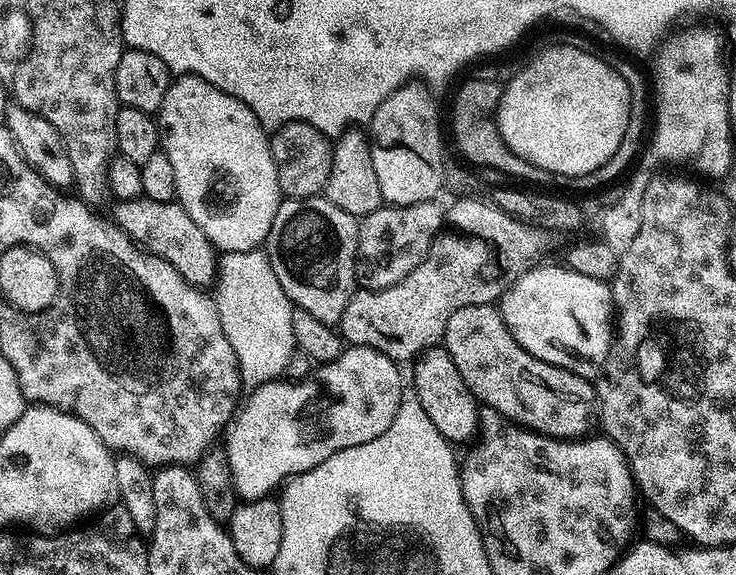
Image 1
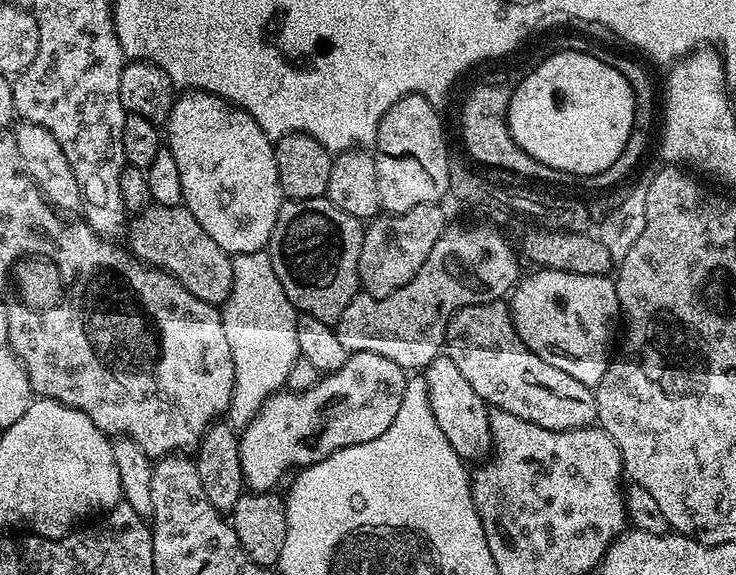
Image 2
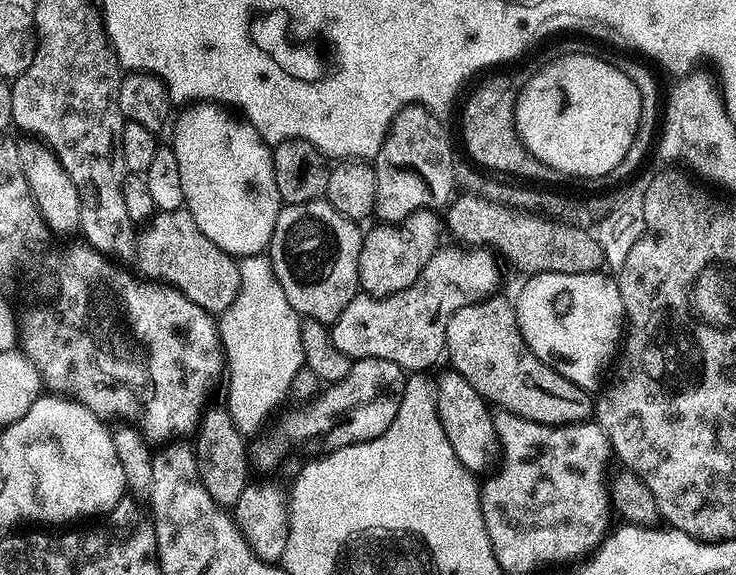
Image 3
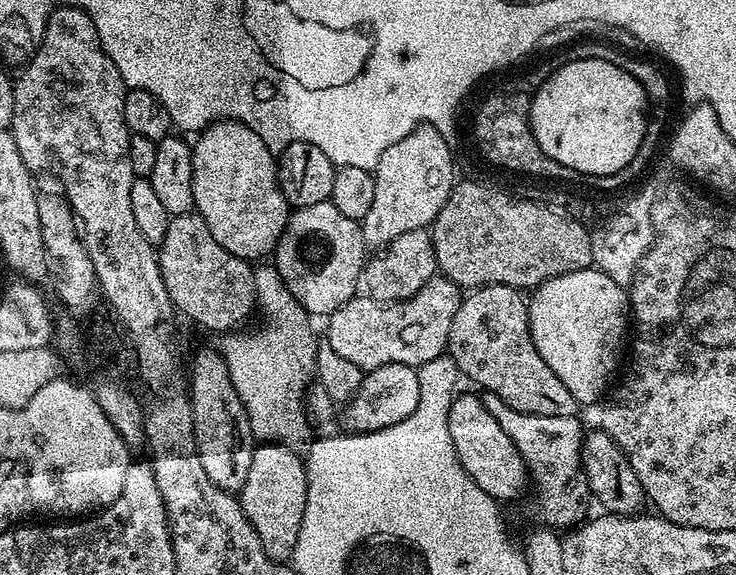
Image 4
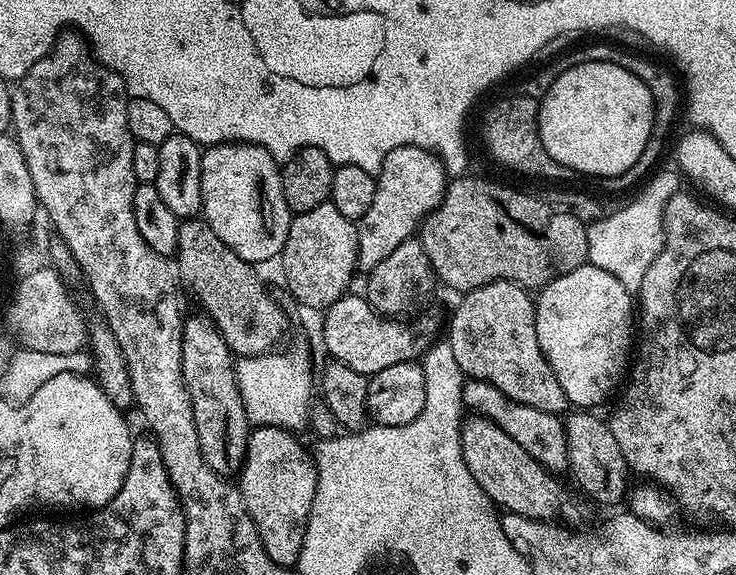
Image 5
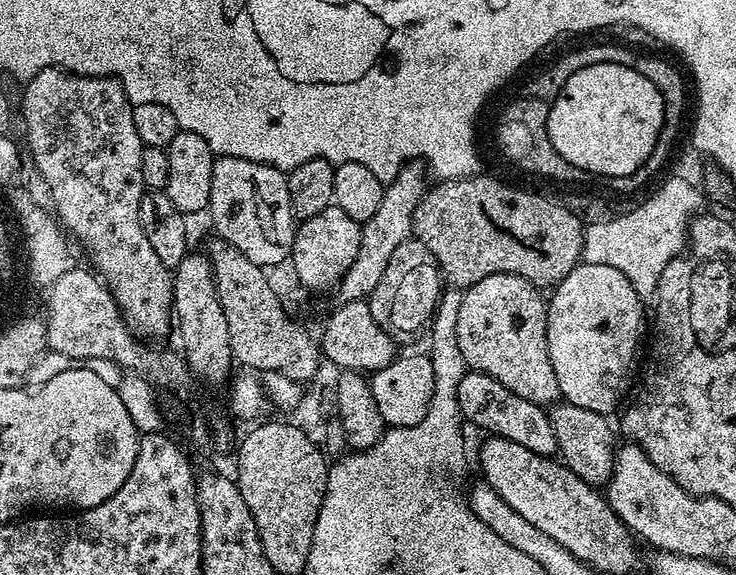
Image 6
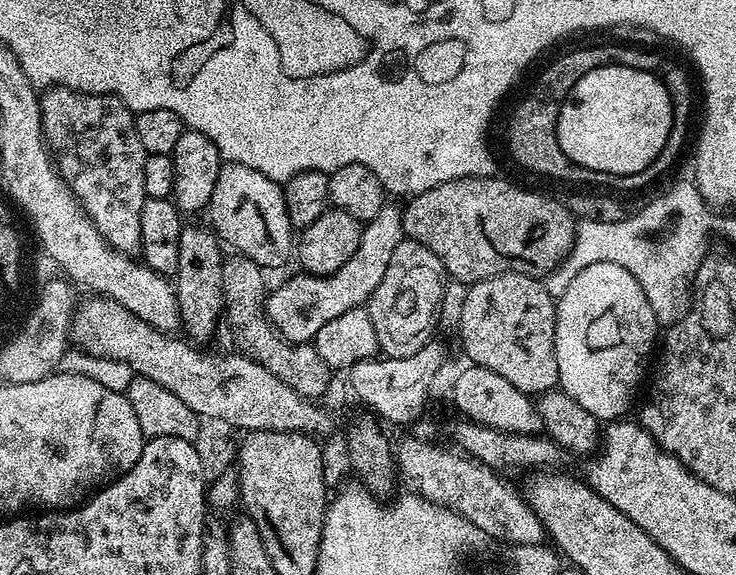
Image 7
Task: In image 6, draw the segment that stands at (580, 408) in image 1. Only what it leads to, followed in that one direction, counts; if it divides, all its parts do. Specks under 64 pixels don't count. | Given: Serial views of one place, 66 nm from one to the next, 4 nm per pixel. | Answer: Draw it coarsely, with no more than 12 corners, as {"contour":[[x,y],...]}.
{"contour":[[518,274],[463,289],[458,350],[526,402],[561,394],[545,293]]}

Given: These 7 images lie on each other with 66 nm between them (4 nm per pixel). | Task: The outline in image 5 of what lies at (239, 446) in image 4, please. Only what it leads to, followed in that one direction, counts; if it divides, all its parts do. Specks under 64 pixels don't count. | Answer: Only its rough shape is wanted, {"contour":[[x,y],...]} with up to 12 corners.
{"contour":[[209,316],[182,330],[202,458],[244,466],[250,421],[236,360]]}

